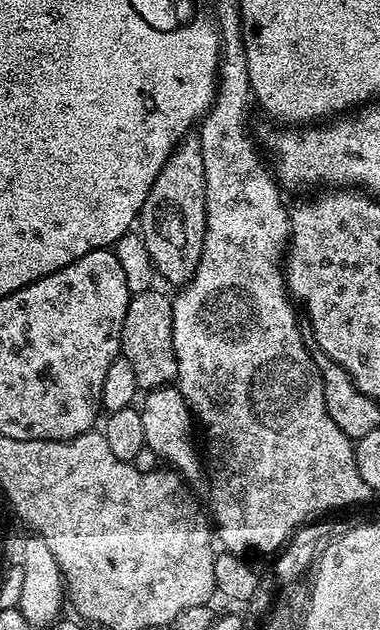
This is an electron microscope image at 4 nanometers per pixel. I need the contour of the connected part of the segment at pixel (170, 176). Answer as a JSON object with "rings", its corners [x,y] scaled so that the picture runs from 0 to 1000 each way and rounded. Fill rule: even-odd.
{"rings":[[[503,211],[463,225],[450,248],[434,256],[382,325],[366,335],[363,365],[392,395],[397,419],[416,441],[439,449],[492,449],[518,427],[534,400],[545,368],[539,344],[539,256],[529,256],[529,230],[521,213]]]}

